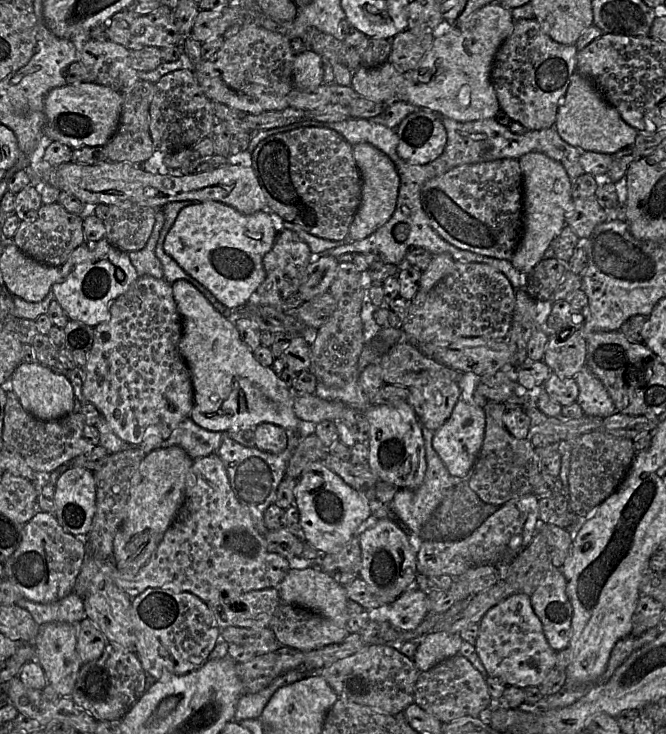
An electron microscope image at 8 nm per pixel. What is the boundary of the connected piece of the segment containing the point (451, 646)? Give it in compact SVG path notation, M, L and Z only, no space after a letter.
M445 631L430 633L423 638L412 660L420 671L427 671L459 654L462 641L458 633Z

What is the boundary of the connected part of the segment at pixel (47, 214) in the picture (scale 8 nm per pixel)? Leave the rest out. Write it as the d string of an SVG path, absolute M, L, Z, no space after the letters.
M58 202L43 204L33 219L21 221L12 242L35 261L61 267L70 254L86 242L83 226L84 219L81 215L67 211Z

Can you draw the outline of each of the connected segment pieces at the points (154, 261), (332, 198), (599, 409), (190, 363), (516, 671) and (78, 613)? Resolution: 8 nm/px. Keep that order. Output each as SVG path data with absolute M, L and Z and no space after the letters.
M158 209L155 214L155 222L151 235L145 247L141 250L127 253L139 277L152 276L156 279L164 279L161 262L155 254L156 244L159 239L164 220L163 211Z
M301 127L269 135L255 147L251 165L264 192L266 209L270 214L323 239L339 241L348 237L360 203L362 180L353 157L353 146L338 132L329 128Z
M586 364L574 379L579 389L576 403L584 414L606 418L617 412L607 389Z
M177 280L171 285L177 309L182 317L182 336L178 343L178 352L186 363L191 375L193 388L193 408L189 417L193 420L193 422L206 430L230 433L246 429L255 429L255 427L261 423L272 423L282 427L287 432L288 440L289 435L297 435L301 420L296 416L294 411L294 392L292 389L285 385L281 378L274 373L271 367L264 367L256 360L254 352L250 350L250 348L241 339L239 332L235 327L235 323L219 313L198 289L196 289L186 280Z
M514 593L486 612L479 622L479 634L474 646L488 676L499 678L509 686L522 689L540 686L556 667L557 651L549 645L542 623L532 607L531 596L525 593Z
M74 592L53 603L36 603L23 597L18 605L28 610L39 626L49 623L78 624L86 618L84 598Z

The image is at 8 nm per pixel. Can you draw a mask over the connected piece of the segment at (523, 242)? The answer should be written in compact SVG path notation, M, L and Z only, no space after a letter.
M537 152L526 153L518 161L524 181L524 228L510 262L523 275L527 275L544 258L551 242L560 235L573 210L574 198L572 182L560 162Z

